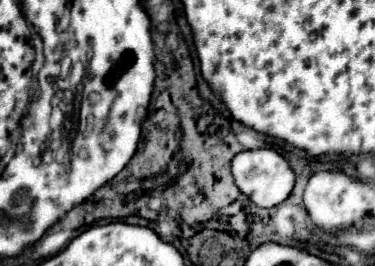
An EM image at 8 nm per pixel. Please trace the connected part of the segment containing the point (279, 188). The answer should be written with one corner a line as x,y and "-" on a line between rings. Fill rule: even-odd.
270,148
238,152
232,158
230,166
232,166
234,182
240,188
240,192
246,194
260,208
272,208
272,206
284,202
294,188
294,172
292,172
290,164
278,152
274,152

